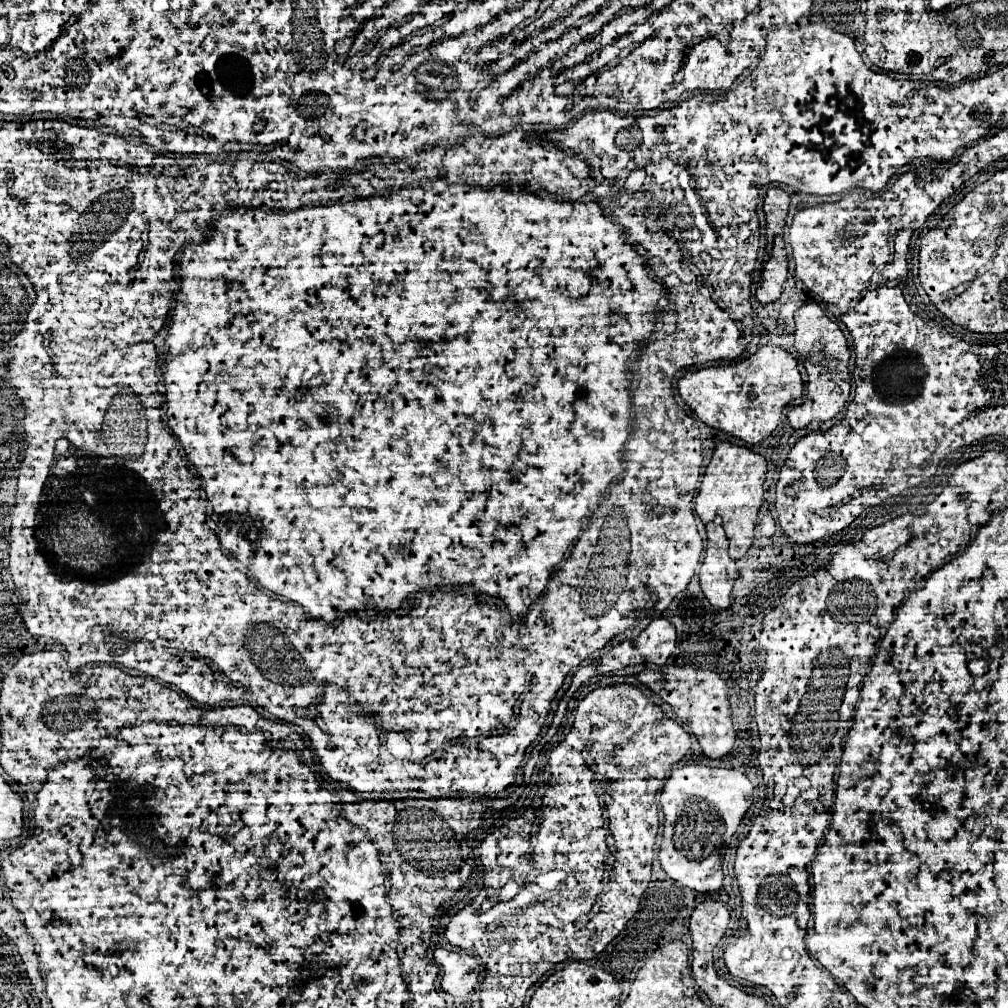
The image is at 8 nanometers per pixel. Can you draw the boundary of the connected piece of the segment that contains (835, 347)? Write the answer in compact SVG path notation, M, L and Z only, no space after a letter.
M816 302L804 304L798 308L794 314L796 328L794 328L794 348L800 354L800 360L806 368L808 374L808 384L806 384L806 394L804 402L800 406L792 406L788 410L788 420L794 430L810 428L810 426L820 426L842 410L842 406L848 402L850 396L850 348L844 332L836 322L832 322L822 308Z

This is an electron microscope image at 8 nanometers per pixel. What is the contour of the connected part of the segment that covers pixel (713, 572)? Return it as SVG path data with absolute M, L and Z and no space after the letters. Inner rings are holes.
M708 524L708 544L706 556L700 568L700 588L708 602L716 610L726 610L730 606L730 592L734 580L738 578L736 564L728 556L728 538L722 524Z

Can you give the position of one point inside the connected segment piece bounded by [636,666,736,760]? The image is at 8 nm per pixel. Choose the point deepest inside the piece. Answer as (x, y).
(698, 697)

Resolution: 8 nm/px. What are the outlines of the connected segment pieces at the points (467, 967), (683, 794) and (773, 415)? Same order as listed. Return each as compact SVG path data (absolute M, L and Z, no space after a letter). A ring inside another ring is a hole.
M438 946L434 950L434 962L442 968L444 992L464 998L474 990L480 974L480 964L474 956L462 952L450 952Z
M682 766L672 772L662 794L664 834L658 850L662 870L696 892L722 888L722 852L728 848L740 820L752 804L752 784L746 774L732 768Z
M764 346L750 358L730 366L710 366L688 372L678 382L684 404L690 406L700 422L748 444L760 444L776 430L782 408L800 398L802 388L796 358L776 346Z

